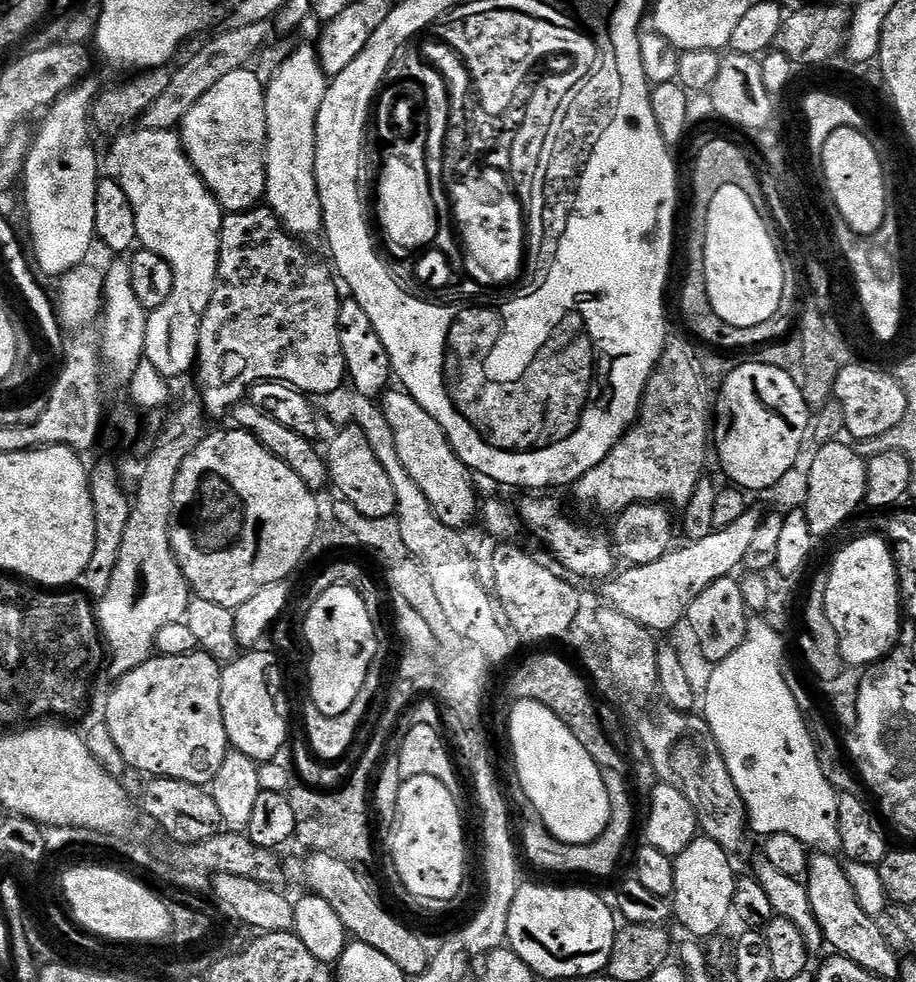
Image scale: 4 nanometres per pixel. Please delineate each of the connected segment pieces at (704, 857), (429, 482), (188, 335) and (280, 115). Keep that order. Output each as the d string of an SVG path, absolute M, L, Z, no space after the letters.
M707 838L692 840L690 846L686 846L686 850L682 850L680 855L675 857L674 890L670 903L674 909L675 923L680 923L692 935L689 937L712 936L733 915L732 903L738 876L737 873L732 873L732 864L728 860L731 860L729 853L725 852L722 846L718 846L718 842Z
M402 390L387 391L382 407L391 428L395 430L395 446L406 472L427 495L437 518L456 531L463 531L478 516L476 488L472 485L471 469L458 459L445 431L422 405Z
M140 126L125 131L109 144L112 145L108 148L108 157L102 160L103 175L116 182L129 198L136 219L139 247L161 256L174 274L174 290L170 290L170 298L166 298L162 306L148 312L144 359L151 362L162 377L184 376L191 368L193 371L198 360L198 334L216 289L216 275L220 265L220 231L226 213L216 201L215 194L196 172L196 167L188 160L184 143L175 131L150 130Z
M312 47L294 49L281 62L280 69L272 76L272 81L267 81L266 84L264 105L266 106L268 143L264 145L264 165L266 166L264 195L270 211L278 217L284 229L297 238L319 237L324 230L322 202L316 181L316 123L318 110L322 106L322 98L326 94L329 83L329 77L325 76L320 65L317 49Z

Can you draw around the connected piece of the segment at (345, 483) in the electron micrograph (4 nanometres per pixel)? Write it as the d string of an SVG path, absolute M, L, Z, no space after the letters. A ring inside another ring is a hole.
M355 426L341 427L336 436L326 444L326 463L330 484L336 487L341 497L356 507L359 514L370 519L386 519L396 515L396 495L394 485L390 483L390 474L382 470L382 462L374 458L366 434Z

